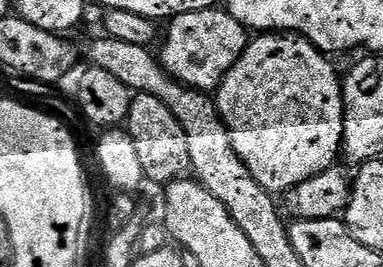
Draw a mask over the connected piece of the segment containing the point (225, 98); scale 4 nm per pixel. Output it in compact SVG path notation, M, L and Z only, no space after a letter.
M261 32L250 41L249 47L243 52L243 56L239 56L239 60L227 72L227 76L221 81L221 85L215 91L215 101L222 120L227 124L229 135L231 136L231 144L235 144L235 152L239 152L239 156L243 160L243 164L247 164L247 168L251 172L251 176L255 176L255 180L259 180L259 184L263 184L263 188L272 191L276 186L281 192L292 189L293 186L302 184L305 180L311 180L312 177L319 176L324 170L332 167L342 153L343 147L343 124L345 123L345 96L343 93L343 82L333 71L333 66L328 57L315 48L315 44L311 44L303 37L302 34L290 34L288 32Z

